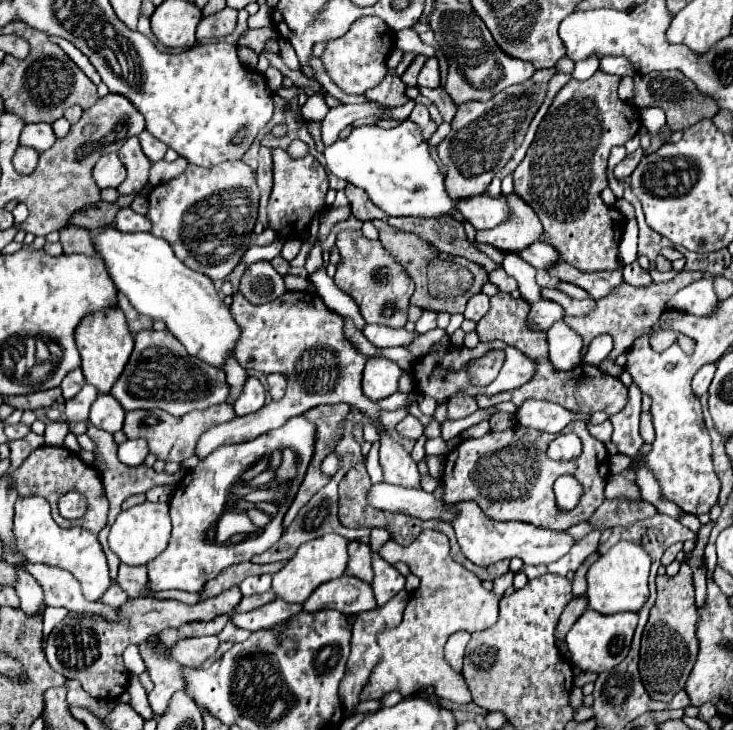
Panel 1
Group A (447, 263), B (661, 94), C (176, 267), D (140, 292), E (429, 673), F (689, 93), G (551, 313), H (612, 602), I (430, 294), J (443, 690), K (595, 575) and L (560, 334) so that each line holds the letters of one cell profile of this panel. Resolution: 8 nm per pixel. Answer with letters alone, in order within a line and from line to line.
A I
B F
C D
E J
G
H K
L

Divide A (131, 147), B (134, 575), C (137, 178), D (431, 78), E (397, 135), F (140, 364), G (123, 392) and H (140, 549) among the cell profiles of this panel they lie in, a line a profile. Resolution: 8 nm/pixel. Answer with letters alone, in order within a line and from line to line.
A C
B
D
E
F G
H

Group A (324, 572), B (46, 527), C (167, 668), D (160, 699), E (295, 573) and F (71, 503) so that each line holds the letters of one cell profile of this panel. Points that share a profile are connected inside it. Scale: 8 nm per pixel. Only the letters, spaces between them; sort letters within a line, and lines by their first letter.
A E
B
C D
F

